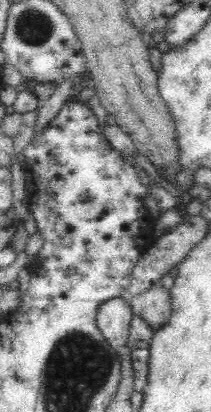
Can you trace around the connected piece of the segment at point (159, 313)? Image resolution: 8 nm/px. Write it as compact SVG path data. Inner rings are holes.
M160 284L134 296L128 304L132 315L146 321L154 332L165 326L171 316L170 292Z

